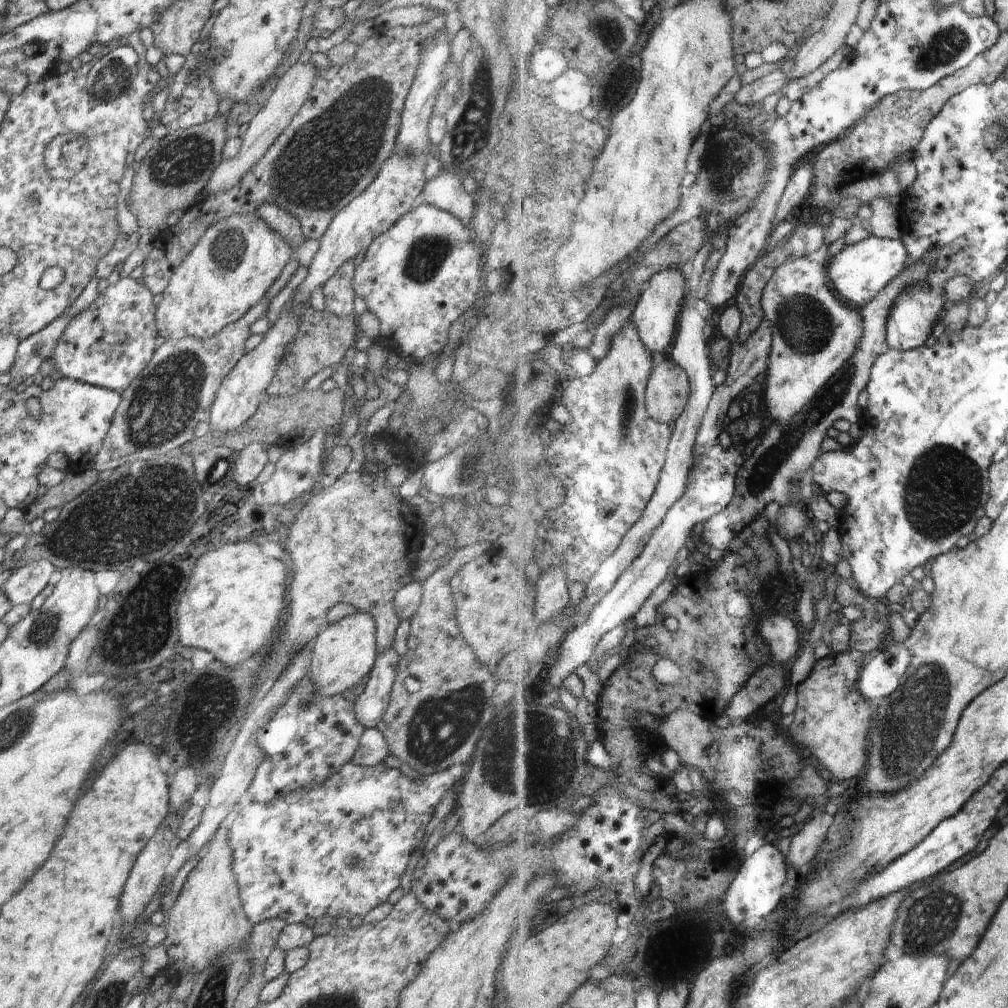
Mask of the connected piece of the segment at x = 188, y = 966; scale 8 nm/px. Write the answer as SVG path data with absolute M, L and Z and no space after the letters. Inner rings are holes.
M220 827L210 841L208 853L195 868L191 868L179 897L168 908L164 924L166 940L162 945L169 961L156 977L164 976L174 987L188 972L193 972L196 978L220 955L229 949L242 947L250 938L253 925L247 919L239 897L228 831Z

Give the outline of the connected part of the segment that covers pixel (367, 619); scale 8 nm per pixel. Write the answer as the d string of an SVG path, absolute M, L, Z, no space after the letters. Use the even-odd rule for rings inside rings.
M366 613L347 616L339 622L329 624L313 640L309 654L308 677L318 696L333 697L352 688L366 677L377 655L374 619Z

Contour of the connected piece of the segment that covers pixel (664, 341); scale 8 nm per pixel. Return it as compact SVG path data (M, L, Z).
M670 269L655 275L645 291L641 293L639 302L634 306L632 320L639 328L646 346L658 358L668 357L668 350L672 348L672 344L676 342L676 336L679 335L678 320L680 320L680 312L683 312L686 290L686 278L681 269Z

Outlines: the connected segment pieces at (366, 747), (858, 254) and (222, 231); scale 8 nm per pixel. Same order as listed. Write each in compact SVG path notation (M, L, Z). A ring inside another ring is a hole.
M377 728L364 729L351 761L363 767L372 768L384 763L388 755L390 755L388 743L384 735Z
M872 234L866 240L851 244L848 250L830 261L830 276L843 298L860 310L873 302L909 266L909 249L902 240L877 237Z
M256 212L232 215L213 224L188 253L183 263L175 269L165 292L162 292L164 299L160 300L155 312L155 327L159 336L176 340L187 336L200 340L210 339L226 325L242 318L249 308L258 304L280 276L290 257L295 254L296 247L286 244L284 239L273 231Z

